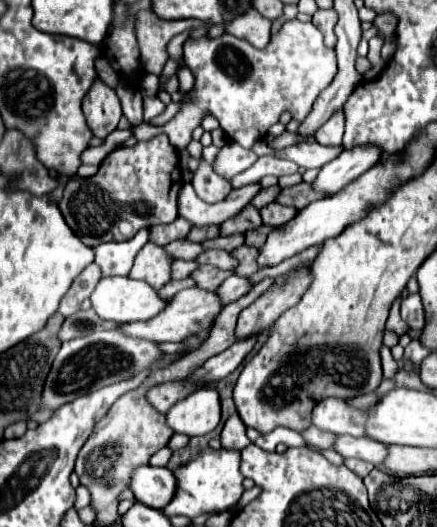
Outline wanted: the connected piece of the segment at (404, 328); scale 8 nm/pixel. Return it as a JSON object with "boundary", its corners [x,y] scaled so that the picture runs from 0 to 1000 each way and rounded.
{"boundary":[[[918,558],[899,573],[881,617],[883,624],[902,628],[911,634],[911,638],[931,632],[938,624],[931,613],[927,613],[927,609],[922,609],[915,602],[915,577]]]}

